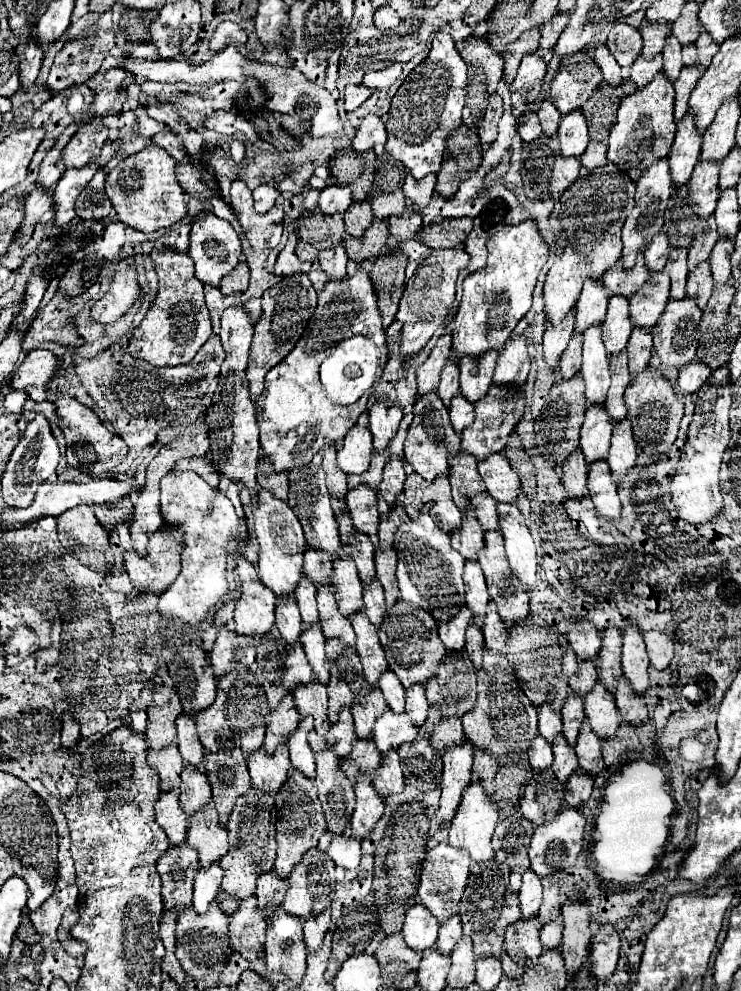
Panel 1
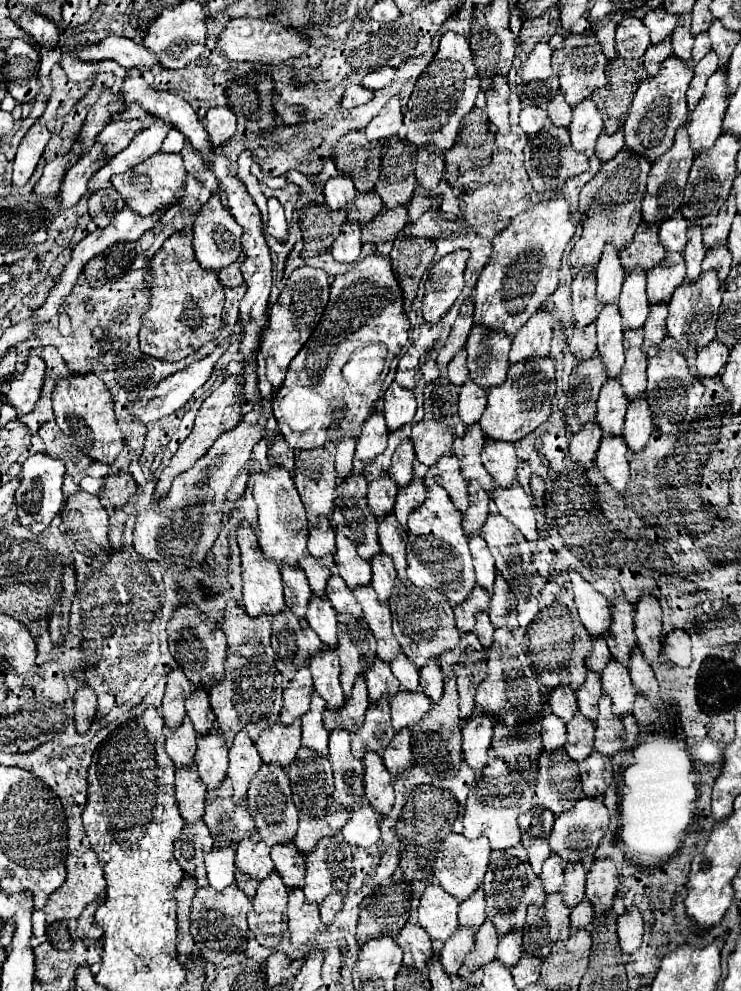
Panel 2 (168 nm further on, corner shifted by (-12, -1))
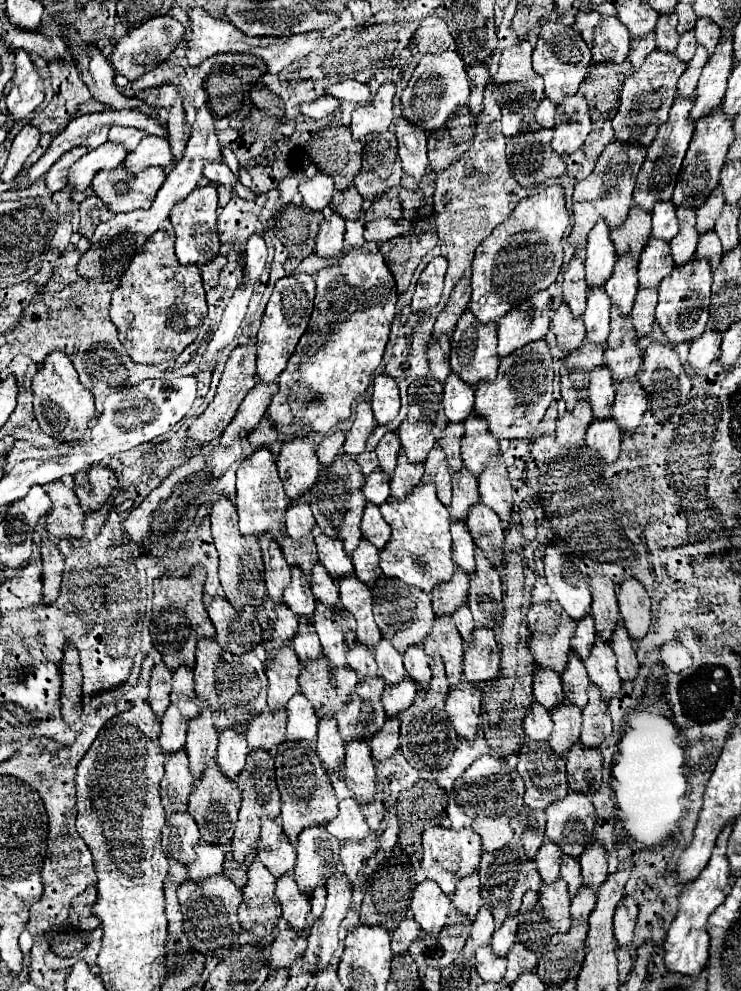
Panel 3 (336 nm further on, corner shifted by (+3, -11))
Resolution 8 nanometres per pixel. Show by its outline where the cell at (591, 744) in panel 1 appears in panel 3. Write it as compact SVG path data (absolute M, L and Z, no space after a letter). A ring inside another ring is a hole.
M589 684L589 704L583 710L583 728L581 742L587 748L599 748L603 740L611 736L611 716L607 704L603 702L599 688Z

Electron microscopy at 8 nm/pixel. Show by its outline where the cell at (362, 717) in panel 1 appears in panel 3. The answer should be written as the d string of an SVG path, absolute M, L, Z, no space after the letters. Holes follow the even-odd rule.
M355 646L347 652L347 664L357 672L357 676L363 680L365 676L377 676L377 664L373 660L373 650L365 646Z

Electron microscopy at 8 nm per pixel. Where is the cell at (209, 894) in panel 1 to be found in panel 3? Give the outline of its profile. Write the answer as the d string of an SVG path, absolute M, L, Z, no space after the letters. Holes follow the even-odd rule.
M199 840L195 852L197 852L197 860L189 864L189 878L193 882L201 882L209 876L223 874L223 852L219 846Z

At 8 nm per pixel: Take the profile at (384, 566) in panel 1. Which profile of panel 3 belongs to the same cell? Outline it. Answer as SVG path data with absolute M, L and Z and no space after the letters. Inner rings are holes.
M369 502L365 504L365 514L361 520L361 532L363 532L363 538L369 540L379 550L383 550L385 544L389 542L391 528L383 520L383 516L375 504L369 504Z

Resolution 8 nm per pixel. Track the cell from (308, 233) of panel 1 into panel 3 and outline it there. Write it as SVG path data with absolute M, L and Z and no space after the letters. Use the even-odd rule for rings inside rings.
M287 204L279 208L279 212L275 214L273 232L289 250L289 258L285 262L287 272L295 270L303 258L313 254L315 236L319 232L321 220L323 220L321 212L295 204Z

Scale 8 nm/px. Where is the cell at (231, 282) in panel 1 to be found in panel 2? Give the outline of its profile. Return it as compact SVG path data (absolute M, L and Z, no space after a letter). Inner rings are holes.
M240 256L234 264L222 268L222 270L218 272L218 278L220 278L222 286L226 286L226 288L236 288L236 286L240 286L240 284L244 282L242 272L240 272L240 264L242 264L242 260L244 260L244 258Z

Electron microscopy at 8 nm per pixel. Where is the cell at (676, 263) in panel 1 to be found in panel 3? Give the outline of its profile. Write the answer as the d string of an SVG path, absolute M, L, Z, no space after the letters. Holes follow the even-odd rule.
M679 208L677 210L679 216L679 234L671 240L671 256L675 266L687 264L697 248L697 230L695 230L695 212L689 208Z

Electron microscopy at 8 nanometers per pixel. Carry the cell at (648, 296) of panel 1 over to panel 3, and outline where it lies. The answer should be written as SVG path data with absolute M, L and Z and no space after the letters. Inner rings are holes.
M649 238L639 258L639 288L657 290L657 284L661 284L661 280L669 276L669 272L673 272L669 244L663 244L663 240L657 238Z

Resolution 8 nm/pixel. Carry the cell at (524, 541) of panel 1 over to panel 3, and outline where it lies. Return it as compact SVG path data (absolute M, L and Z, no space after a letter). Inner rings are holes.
M495 458L489 468L485 468L479 476L479 502L491 508L505 526L511 522L513 512L513 488L507 476L505 462L501 458Z

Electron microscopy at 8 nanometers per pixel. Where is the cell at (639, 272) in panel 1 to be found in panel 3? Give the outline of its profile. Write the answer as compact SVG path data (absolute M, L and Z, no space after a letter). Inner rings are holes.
M633 204L633 208L627 214L627 220L617 230L611 232L617 258L633 256L635 260L639 260L649 236L651 236L651 214Z

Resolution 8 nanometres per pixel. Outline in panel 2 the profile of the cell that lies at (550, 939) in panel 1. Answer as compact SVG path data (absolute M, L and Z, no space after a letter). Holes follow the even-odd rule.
M582 900L576 908L572 908L572 930L580 930L584 928L588 922L592 922L594 918L594 906L590 900Z

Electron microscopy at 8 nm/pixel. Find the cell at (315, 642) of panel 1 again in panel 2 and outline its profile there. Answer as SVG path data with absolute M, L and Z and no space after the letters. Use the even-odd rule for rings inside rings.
M312 594L308 610L306 610L306 620L326 646L336 648L336 642L338 642L338 638L336 638L336 610L332 608L332 604L326 596Z

